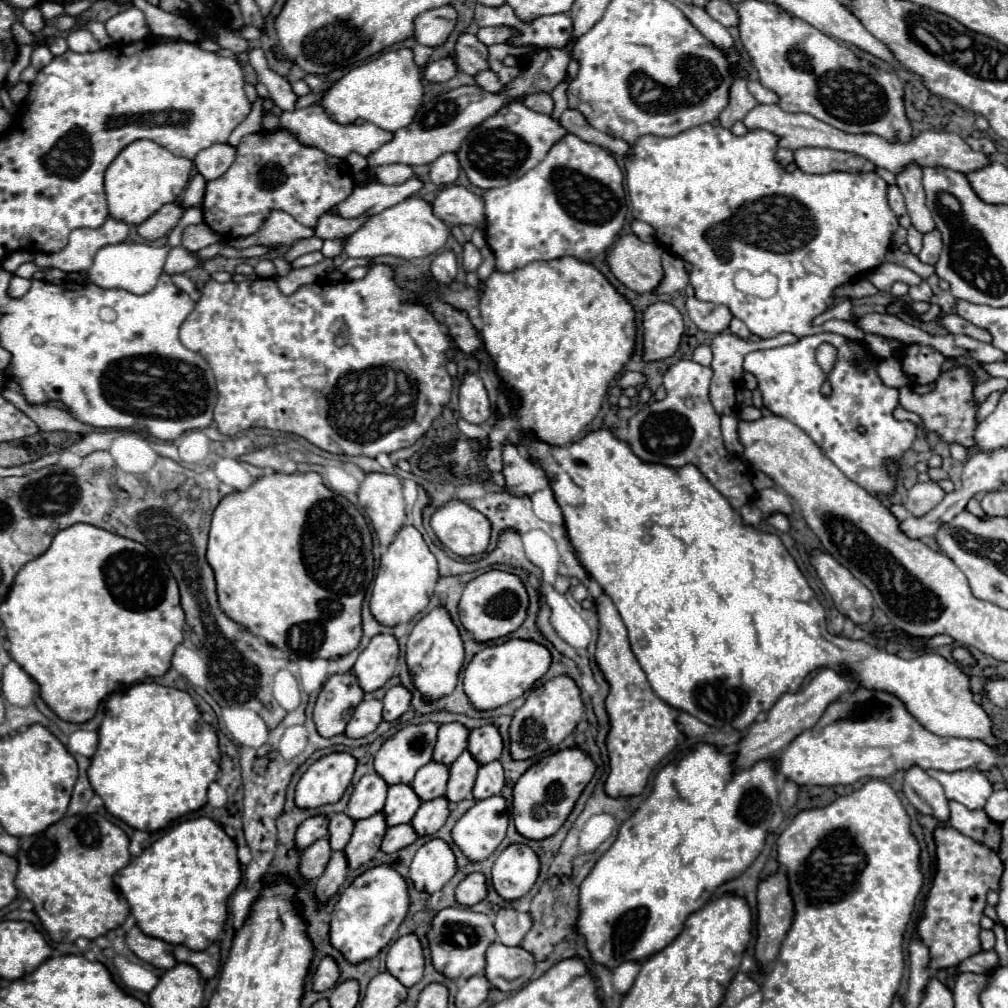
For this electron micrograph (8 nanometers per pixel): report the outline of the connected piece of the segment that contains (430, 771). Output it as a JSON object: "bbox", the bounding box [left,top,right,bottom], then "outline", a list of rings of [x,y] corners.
{"bbox":[412,761,448,801],"outline":[[[430,761],[428,765],[424,765],[412,781],[412,789],[422,801],[442,797],[446,785],[448,785],[448,765],[438,761]]]}

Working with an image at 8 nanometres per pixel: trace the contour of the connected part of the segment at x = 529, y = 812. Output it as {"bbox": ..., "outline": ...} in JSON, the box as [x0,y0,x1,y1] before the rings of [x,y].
{"bbox":[512,747,596,839],"outline":[[[578,747],[556,751],[546,759],[534,763],[514,785],[512,819],[518,833],[528,839],[546,839],[554,835],[572,813],[580,793],[592,781],[594,773],[596,773],[596,763],[586,751]]]}

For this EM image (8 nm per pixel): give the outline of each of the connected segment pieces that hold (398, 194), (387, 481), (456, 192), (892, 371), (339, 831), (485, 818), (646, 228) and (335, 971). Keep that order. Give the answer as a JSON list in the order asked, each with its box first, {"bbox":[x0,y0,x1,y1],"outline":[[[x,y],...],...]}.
[{"bbox":[338,177,424,219],"outline":[[[412,177],[402,185],[384,185],[376,181],[362,187],[354,187],[352,195],[338,205],[338,213],[344,219],[356,217],[356,215],[376,215],[416,195],[422,187],[424,183],[418,177]]]},{"bbox":[358,473,406,543],"outline":[[[366,473],[366,479],[360,483],[358,503],[370,517],[380,543],[392,543],[396,531],[406,521],[400,479],[390,473]]]},{"bbox":[432,185,486,231],"outline":[[[448,185],[432,203],[436,217],[448,225],[472,225],[480,231],[486,227],[484,197],[462,185]]]},{"bbox":[878,357,910,387],"outline":[[[896,357],[884,359],[878,365],[878,375],[880,375],[882,383],[888,387],[904,387],[910,383],[910,379],[900,371],[900,359],[896,359]]]},{"bbox":[328,813,354,851],"outline":[[[334,813],[330,817],[328,825],[328,835],[330,835],[330,845],[334,851],[344,849],[354,833],[354,819],[348,817],[346,813]]]},{"bbox":[452,795,508,861],"outline":[[[502,795],[480,799],[454,825],[452,839],[470,861],[482,861],[502,843],[508,829],[508,805]]]},{"bbox":[632,221,654,241],"outline":[[[634,221],[632,223],[632,231],[642,239],[642,241],[654,241],[654,231],[652,231],[652,227],[648,225],[648,223],[644,223],[644,221]]]},{"bbox":[314,957,340,991],"outline":[[[324,957],[314,973],[314,989],[316,991],[332,989],[338,983],[338,977],[340,977],[338,963],[332,957]]]}]

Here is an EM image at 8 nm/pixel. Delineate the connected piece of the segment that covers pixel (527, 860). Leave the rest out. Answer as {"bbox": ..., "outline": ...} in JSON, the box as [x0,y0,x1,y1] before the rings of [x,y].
{"bbox":[492,843,540,901],"outline":[[[526,843],[506,847],[492,867],[492,883],[500,897],[512,901],[530,891],[540,873],[538,855]]]}

